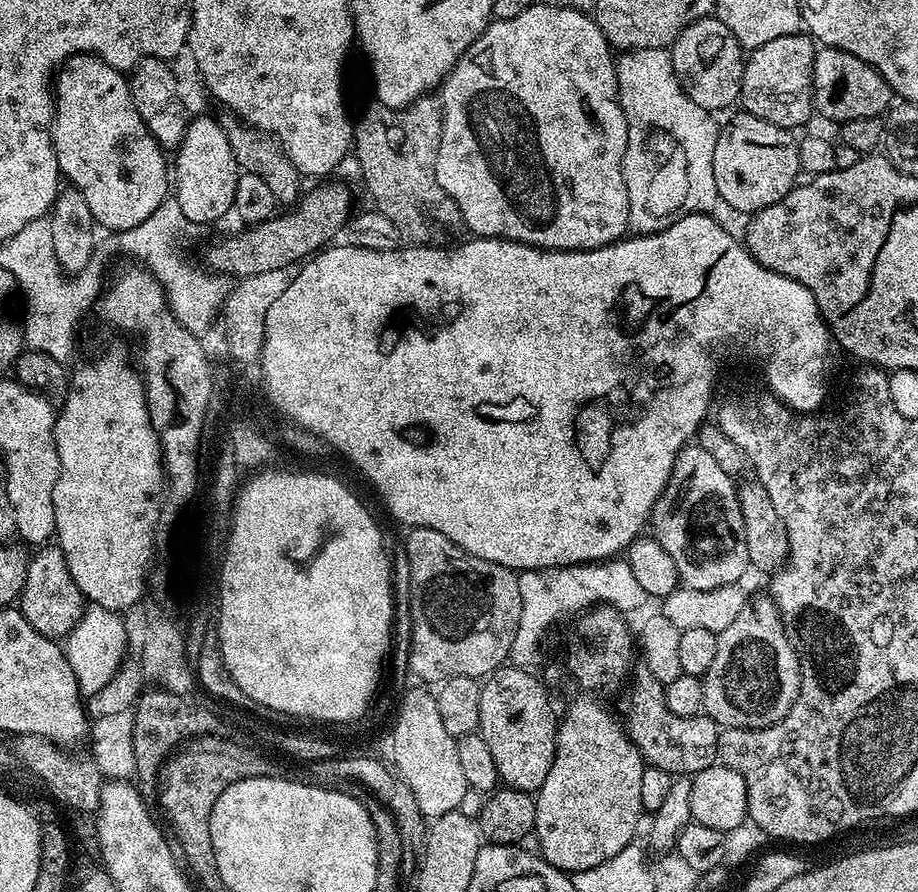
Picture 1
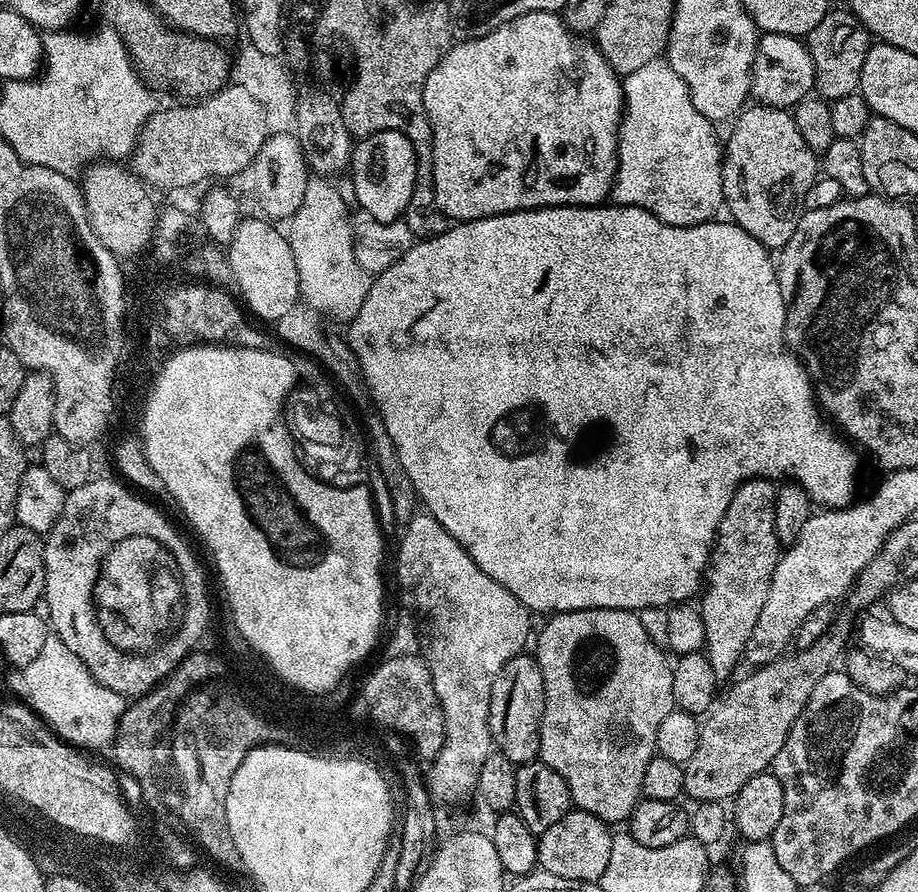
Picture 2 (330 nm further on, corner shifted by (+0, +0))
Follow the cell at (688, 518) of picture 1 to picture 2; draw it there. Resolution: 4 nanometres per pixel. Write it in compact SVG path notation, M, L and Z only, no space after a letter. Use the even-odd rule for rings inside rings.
M753 478L736 489L716 532L706 583L698 600L706 626L706 655L710 658L710 666L714 666L717 682L733 679L732 671L750 645L754 622L758 622L758 614L762 614L762 602L766 602L772 575L780 561L782 545L774 520L776 484L768 480L771 479Z

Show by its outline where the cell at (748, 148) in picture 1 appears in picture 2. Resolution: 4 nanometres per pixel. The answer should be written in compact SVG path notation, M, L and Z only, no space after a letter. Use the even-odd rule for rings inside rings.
M752 102L747 105L731 121L732 133L728 136L728 144L722 148L722 197L723 203L728 203L727 215L737 224L763 242L769 250L779 250L784 247L784 241L794 229L802 211L800 199L808 192L816 172L818 176L818 156L798 134L798 126L794 122L791 111L787 108Z

